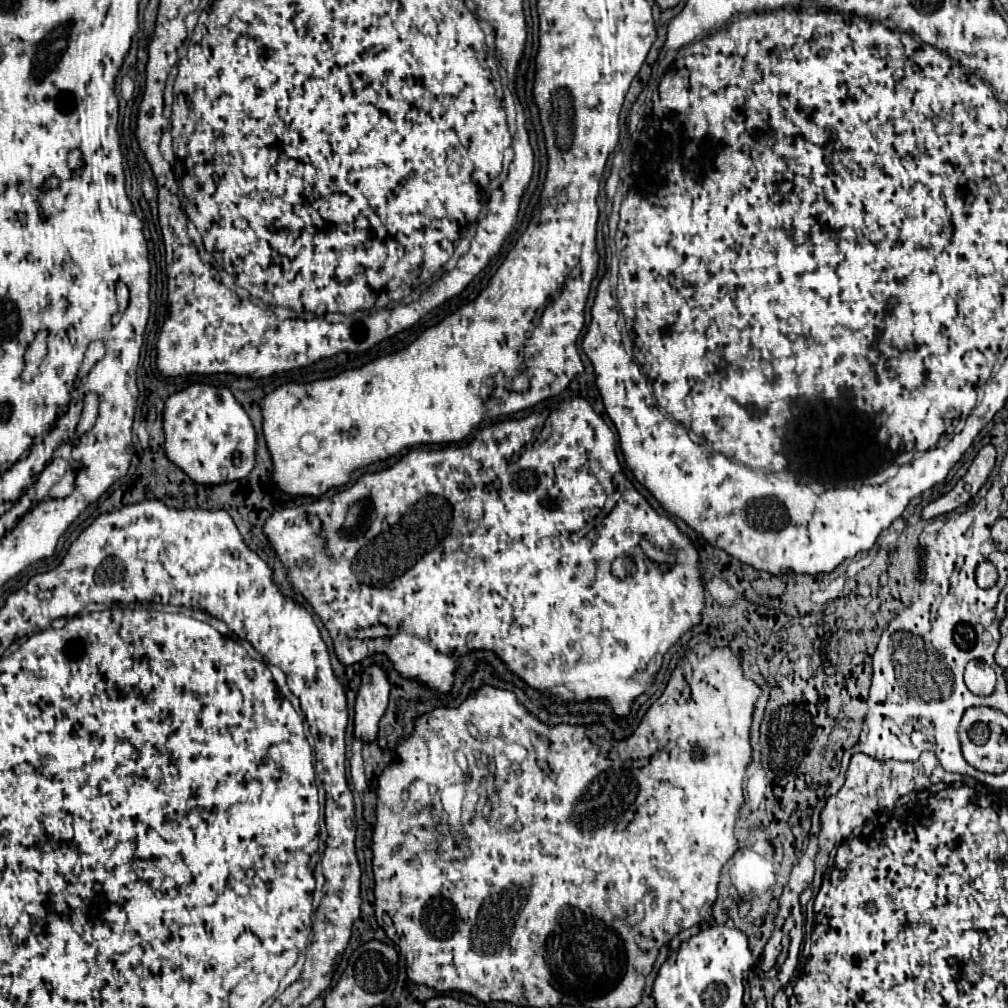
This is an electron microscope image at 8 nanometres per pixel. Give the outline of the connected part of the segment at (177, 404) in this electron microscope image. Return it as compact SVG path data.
M191 384L167 398L163 410L164 451L191 480L221 484L245 478L255 466L255 428L227 388Z

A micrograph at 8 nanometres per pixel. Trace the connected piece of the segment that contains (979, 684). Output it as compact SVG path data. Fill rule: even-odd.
M973 660L967 664L965 684L977 696L991 696L995 690L995 670L981 660Z

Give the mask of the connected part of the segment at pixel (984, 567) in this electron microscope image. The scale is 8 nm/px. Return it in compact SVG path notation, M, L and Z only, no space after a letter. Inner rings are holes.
M981 562L977 566L975 576L977 576L979 588L991 588L997 582L997 568L991 562Z

